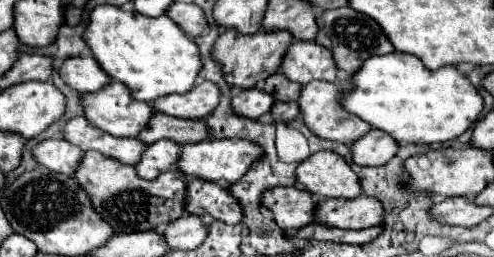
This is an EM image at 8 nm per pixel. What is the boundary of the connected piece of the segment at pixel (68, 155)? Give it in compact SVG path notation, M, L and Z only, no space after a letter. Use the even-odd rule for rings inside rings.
M51 139L51 141L39 143L33 149L33 155L49 171L57 171L63 175L75 175L77 167L81 165L83 151L79 147L73 147L65 139Z

